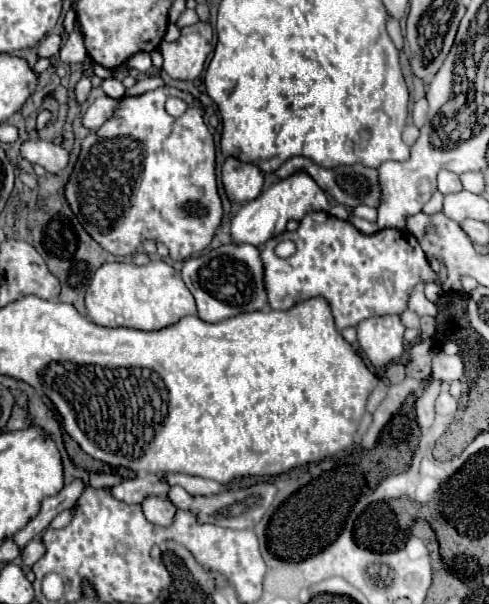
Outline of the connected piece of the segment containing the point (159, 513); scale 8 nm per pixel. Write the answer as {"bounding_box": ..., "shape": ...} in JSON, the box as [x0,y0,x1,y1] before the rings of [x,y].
{"bounding_box":[141,495,177,525],"shape":[[[157,495],[145,497],[141,507],[143,507],[147,521],[151,521],[155,525],[169,525],[177,511],[175,505],[171,505],[171,501],[167,501],[167,497],[157,497]]]}

